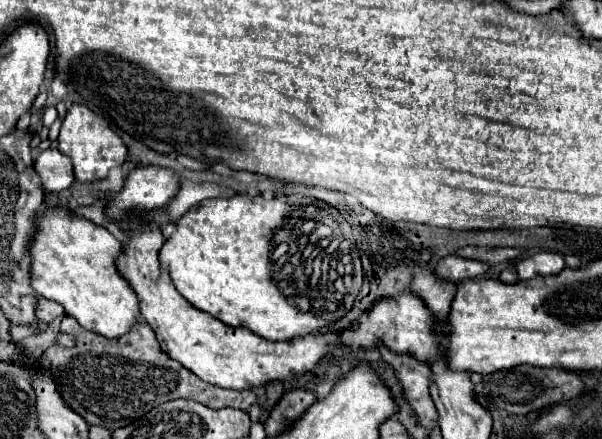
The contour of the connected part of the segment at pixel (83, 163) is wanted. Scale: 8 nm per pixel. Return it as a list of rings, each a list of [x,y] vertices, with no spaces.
[[[74,105],[68,111],[68,115],[62,123],[62,129],[60,129],[60,137],[58,137],[58,151],[72,159],[74,177],[76,177],[76,181],[82,181],[82,183],[106,179],[108,171],[122,165],[126,159],[126,153],[128,153],[126,145],[110,129],[108,121],[84,105]]]

